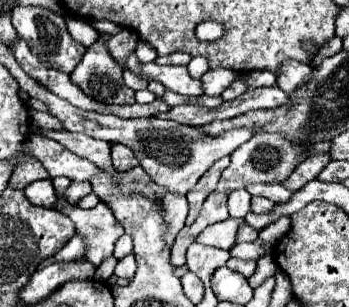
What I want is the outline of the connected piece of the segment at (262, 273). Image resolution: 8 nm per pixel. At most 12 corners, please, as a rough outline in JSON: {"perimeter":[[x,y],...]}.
{"perimeter":[[263,255],[249,285],[257,289],[277,273],[273,255]]}

